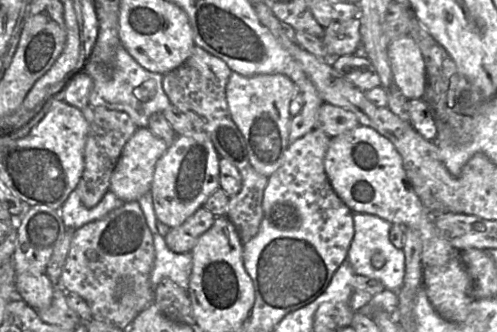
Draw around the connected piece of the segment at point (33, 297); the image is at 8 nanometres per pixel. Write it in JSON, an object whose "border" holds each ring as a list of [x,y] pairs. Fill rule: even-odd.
{"border":[[[22,273],[16,276],[16,296],[35,310],[46,309],[51,305],[54,289],[45,273]]]}

